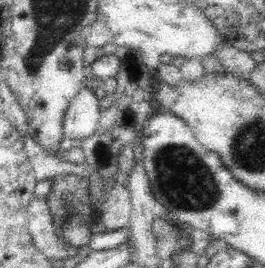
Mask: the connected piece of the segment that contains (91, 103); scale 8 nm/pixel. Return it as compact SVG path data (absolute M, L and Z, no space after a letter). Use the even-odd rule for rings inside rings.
M91 88L79 91L69 103L64 115L64 138L85 140L92 137L97 130L101 109L99 98Z

